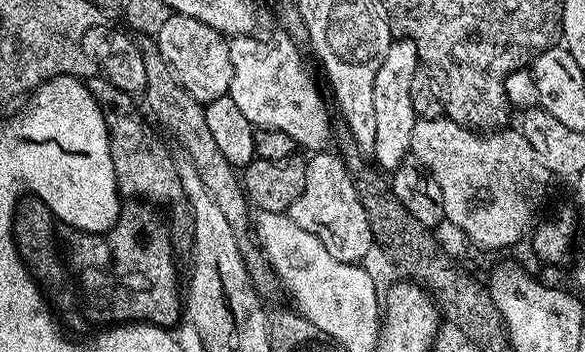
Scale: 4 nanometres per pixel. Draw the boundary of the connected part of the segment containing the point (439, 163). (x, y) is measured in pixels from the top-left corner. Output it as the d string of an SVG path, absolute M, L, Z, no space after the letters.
M417 119L414 133L410 133L411 154L428 170L435 190L442 197L445 220L453 223L466 238L488 251L500 251L512 247L533 226L532 218L548 195L548 182L554 179L551 171L542 165L542 157L534 153L530 141L519 129L497 129L481 133L454 121L438 119Z

